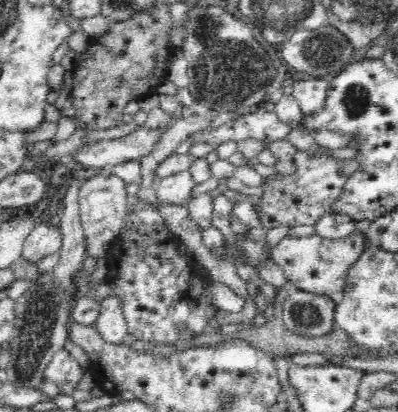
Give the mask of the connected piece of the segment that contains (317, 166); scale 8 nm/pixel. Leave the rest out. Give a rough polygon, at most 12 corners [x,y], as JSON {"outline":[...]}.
{"outline":[[298,152],[266,177],[260,227],[314,225],[334,212],[342,161]]}

